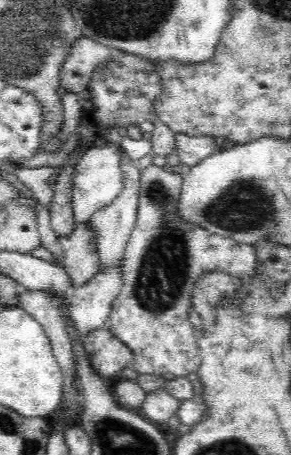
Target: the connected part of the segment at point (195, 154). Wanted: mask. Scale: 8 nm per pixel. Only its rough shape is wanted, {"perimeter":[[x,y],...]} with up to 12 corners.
{"perimeter":[[175,133],[176,154],[186,167],[222,149],[212,136]]}

